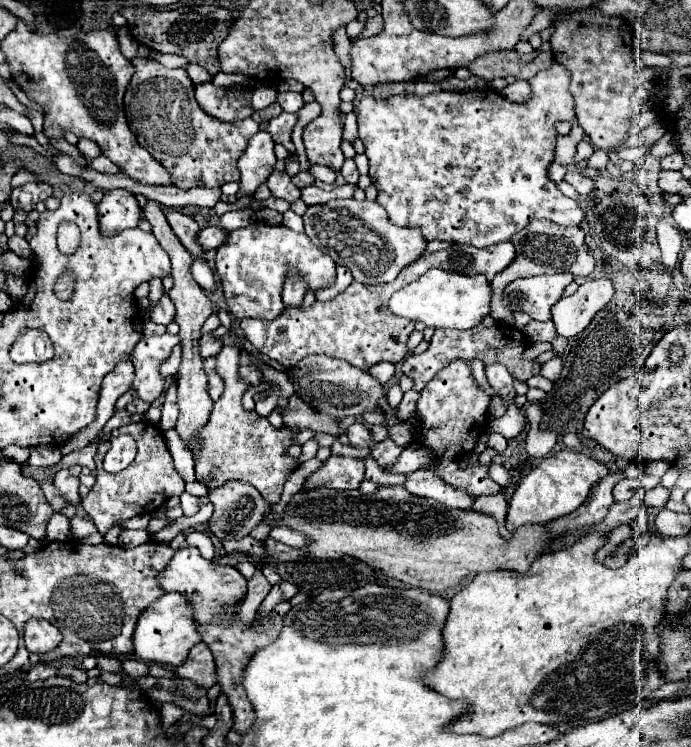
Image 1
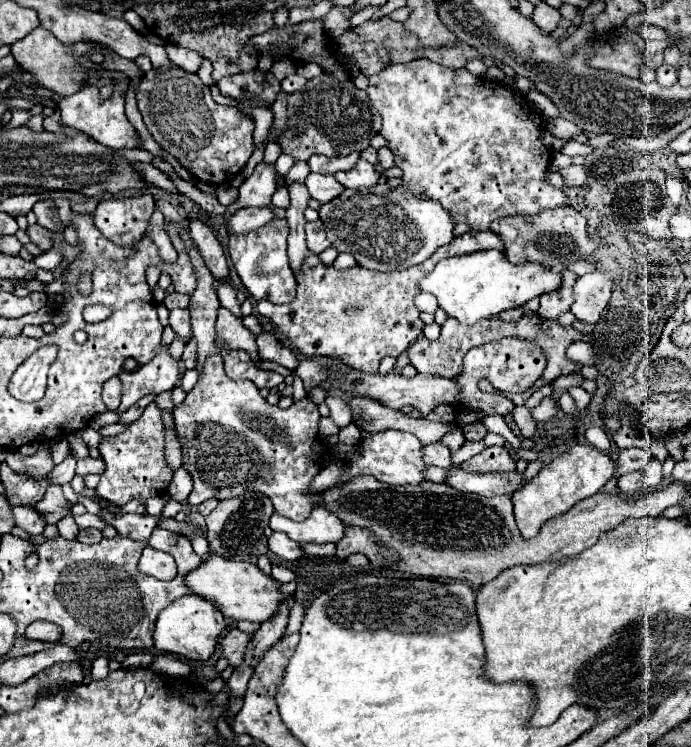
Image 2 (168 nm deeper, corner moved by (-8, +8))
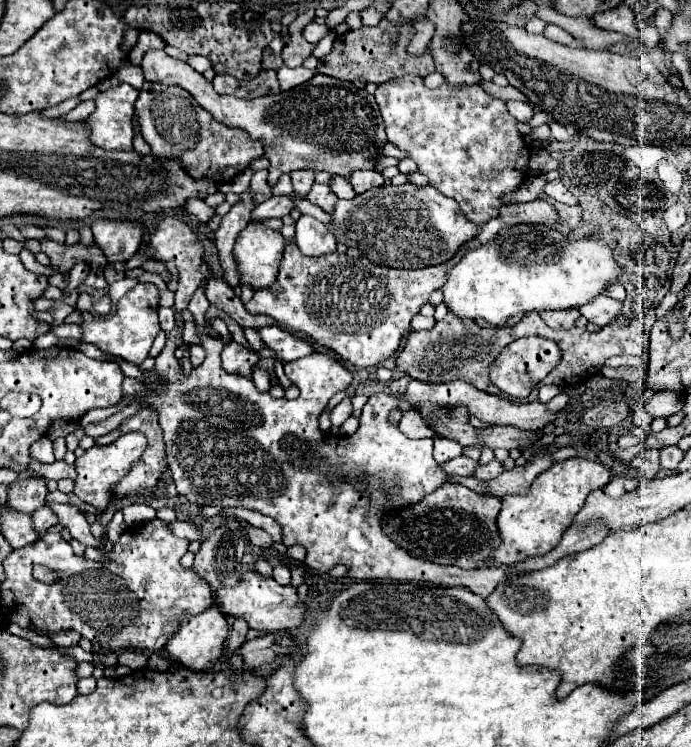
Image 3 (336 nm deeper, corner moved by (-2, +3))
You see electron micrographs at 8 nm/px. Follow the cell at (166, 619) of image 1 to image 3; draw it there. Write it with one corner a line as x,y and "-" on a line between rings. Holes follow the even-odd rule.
212,605
198,615
182,615
178,631
168,639
164,649
172,661
184,665
190,671
208,671
222,657
226,637
228,637
228,621
220,613
220,609

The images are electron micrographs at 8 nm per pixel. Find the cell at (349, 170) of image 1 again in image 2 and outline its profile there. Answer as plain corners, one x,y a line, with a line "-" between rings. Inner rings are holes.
360,158
356,162
356,168
348,170
348,172
336,172
334,178
346,186
346,188
362,188
362,186
376,186
378,180
380,180
380,172
370,164
366,162
364,158

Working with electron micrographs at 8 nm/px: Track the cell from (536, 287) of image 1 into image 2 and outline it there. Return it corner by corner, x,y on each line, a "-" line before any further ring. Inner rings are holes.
562,270
562,288
560,292
550,292
550,294
544,294
540,296
540,310
538,314
542,318
558,318
560,314
568,312
570,306
572,306
572,286
576,282
576,274
572,274
570,270

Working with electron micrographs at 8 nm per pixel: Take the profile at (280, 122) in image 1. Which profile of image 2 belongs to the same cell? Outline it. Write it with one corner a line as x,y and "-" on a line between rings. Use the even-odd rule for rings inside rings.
172,68
168,72
150,70
140,80
136,100
154,140
200,182
212,186
230,182
242,172
255,150
254,122
232,106
216,104
210,96
210,88
202,84
198,74
184,72
182,68

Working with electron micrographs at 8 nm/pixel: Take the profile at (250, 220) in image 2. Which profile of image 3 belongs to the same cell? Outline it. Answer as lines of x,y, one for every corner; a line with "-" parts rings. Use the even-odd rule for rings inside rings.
270,197
268,201
254,207
250,221
268,221
272,217
284,217
292,209
294,209
294,203
290,197

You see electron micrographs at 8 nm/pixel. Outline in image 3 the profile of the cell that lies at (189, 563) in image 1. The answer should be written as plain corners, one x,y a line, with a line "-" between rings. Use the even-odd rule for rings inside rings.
260,573
244,575
244,579
238,581
238,585
234,587
216,589
214,603
216,607
220,607
220,611
226,617
244,619
250,625
250,629
258,629
258,631
294,629
302,623
306,611
306,607
298,601
296,589
292,585
278,585
272,577
262,577

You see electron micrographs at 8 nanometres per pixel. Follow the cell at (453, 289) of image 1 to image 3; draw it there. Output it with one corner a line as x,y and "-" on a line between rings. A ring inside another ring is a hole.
514,225
500,229
498,237
488,243
470,249
460,263
448,269
446,283
440,289
444,295
444,305
450,313
462,319
484,319
490,325
506,325
516,313
522,311
544,311
544,309
570,309
580,307
600,295
606,285
612,283
622,273
612,257
608,245
596,237
580,239
570,243
560,231
546,225

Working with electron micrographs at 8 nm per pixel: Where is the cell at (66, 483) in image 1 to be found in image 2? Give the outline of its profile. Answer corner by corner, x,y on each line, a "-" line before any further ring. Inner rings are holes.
84,458
84,460
78,460
76,464
76,474
80,476
86,476
86,474
102,474
106,470
106,464
102,458

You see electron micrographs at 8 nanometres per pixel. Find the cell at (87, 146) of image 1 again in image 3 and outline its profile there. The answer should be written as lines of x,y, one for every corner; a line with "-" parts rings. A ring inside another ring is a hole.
120,83
96,95
96,109
82,123
90,129
90,141
102,149
132,151
132,115
138,91

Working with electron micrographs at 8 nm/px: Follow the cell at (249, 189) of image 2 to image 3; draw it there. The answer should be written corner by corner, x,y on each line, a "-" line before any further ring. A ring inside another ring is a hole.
244,191
240,195
240,201
236,205
232,205
232,209
222,217
220,227
216,231
216,247
220,253
220,263
224,269
224,281
232,287
238,285
238,271
236,271
236,263
232,257
232,247
234,241
238,237
238,233
248,225
250,221
250,211
254,209
256,201
252,199
252,191

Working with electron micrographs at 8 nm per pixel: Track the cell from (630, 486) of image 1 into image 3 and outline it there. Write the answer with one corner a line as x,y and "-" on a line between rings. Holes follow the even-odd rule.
612,477
612,481
604,487
604,493
610,497
622,497
624,493
632,493
638,487
638,479
628,477

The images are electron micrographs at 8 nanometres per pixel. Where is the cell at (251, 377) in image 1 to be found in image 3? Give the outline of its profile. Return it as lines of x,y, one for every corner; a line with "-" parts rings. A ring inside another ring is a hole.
276,325
258,329
258,335
262,337
264,345
266,345
268,349
272,349
272,351
276,353
276,357
282,359
284,363
296,361
296,359
306,357
306,355
310,355
310,353
314,351
308,341
298,339
298,337
290,335
288,331
282,331
282,329
276,327

